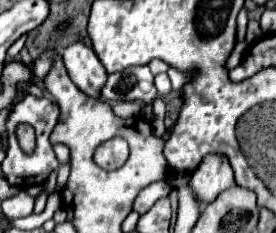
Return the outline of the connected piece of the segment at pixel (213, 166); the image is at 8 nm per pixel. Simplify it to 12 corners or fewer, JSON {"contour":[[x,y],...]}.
{"contour":[[222,154],[204,156],[190,180],[204,204],[234,184]]}

